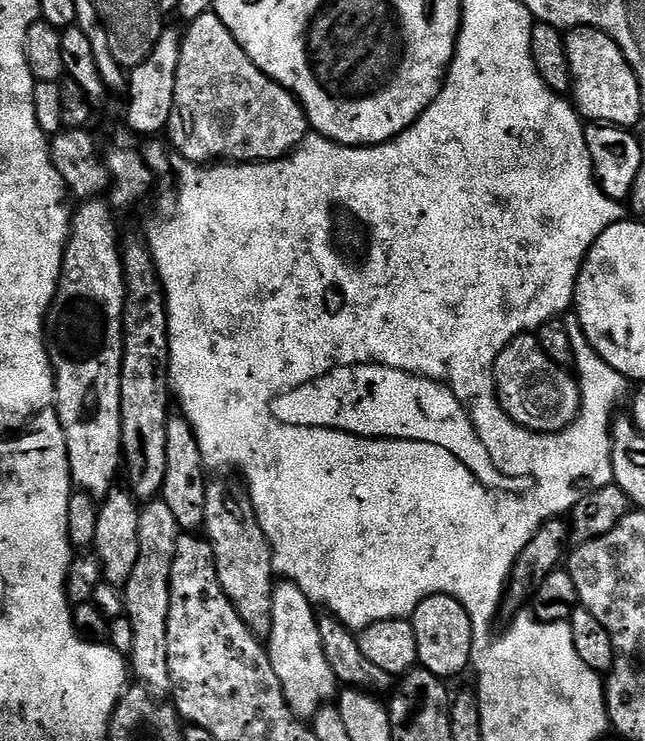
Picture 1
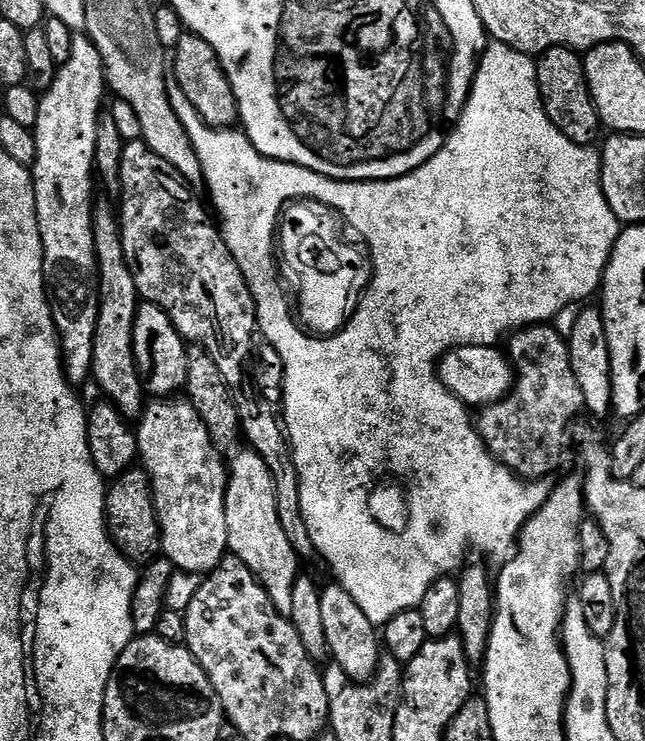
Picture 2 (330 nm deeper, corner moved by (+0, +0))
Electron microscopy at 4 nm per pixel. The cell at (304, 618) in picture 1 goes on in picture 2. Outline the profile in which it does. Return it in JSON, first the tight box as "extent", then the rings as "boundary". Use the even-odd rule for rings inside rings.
{"extent":[224,446,302,614],"boundary":[[[247,446],[241,448],[241,452],[234,453],[232,461],[229,459],[226,464],[228,486],[224,489],[224,509],[228,531],[228,552],[251,570],[277,610],[287,614],[292,603],[294,582],[301,573],[302,564],[294,546],[290,546],[290,538],[286,538],[286,530],[282,530],[282,525],[278,522],[278,506],[274,499],[274,478],[270,478],[270,470],[266,470],[266,462],[262,462],[262,458],[253,448]]]}

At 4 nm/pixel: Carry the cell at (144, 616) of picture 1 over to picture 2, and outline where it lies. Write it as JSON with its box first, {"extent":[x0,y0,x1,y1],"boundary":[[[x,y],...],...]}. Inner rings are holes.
{"extent":[135,398,228,572],"boundary":[[[156,398],[143,410],[135,429],[139,463],[152,479],[152,501],[160,523],[160,552],[181,572],[212,572],[228,552],[228,531],[224,509],[224,489],[228,486],[228,469],[220,461],[208,427],[198,418],[198,410],[187,398]]]}

